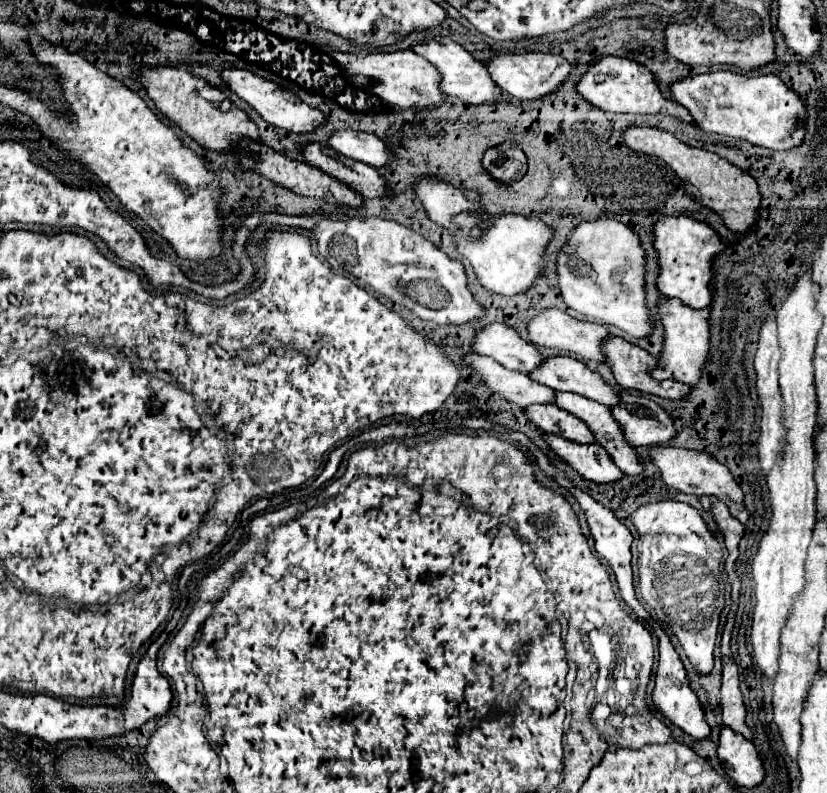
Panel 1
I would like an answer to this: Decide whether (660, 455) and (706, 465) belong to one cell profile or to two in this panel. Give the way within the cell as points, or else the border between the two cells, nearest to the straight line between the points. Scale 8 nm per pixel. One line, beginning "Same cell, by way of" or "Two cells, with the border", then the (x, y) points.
Same cell, by way of (683, 463)

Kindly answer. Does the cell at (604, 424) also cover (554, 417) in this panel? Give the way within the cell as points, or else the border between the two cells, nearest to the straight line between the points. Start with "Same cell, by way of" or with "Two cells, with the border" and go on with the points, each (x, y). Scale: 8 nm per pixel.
Two cells, with the border (554, 403), (555, 406), (561, 407), (573, 416), (578, 416), (585, 422), (589, 430), (593, 432), (595, 442)

